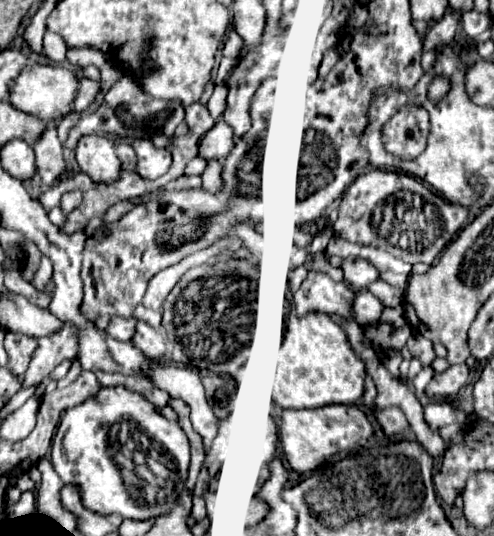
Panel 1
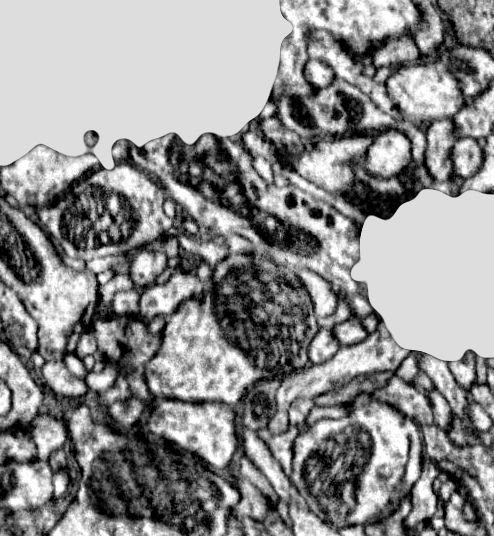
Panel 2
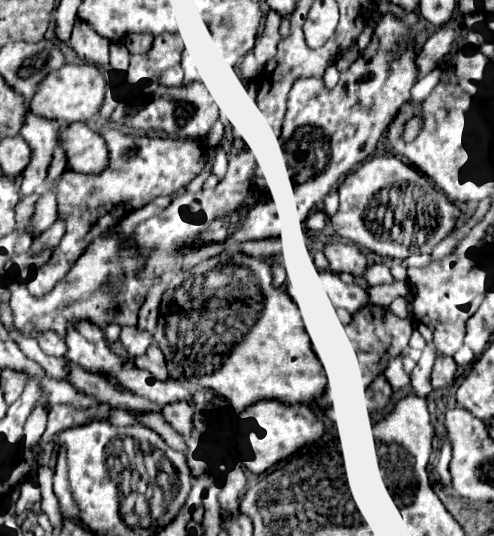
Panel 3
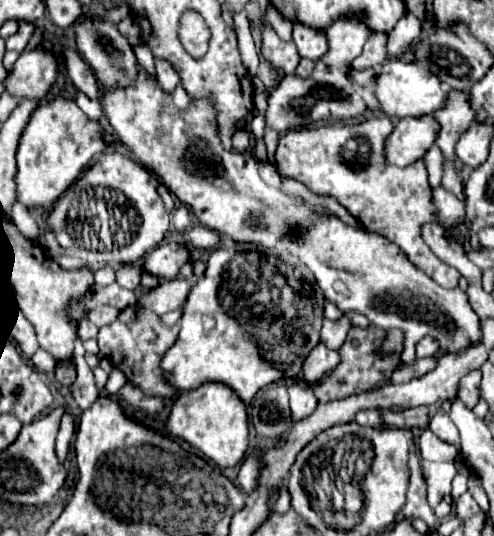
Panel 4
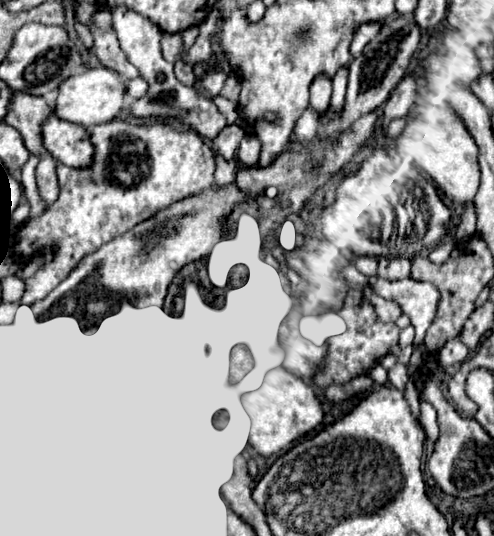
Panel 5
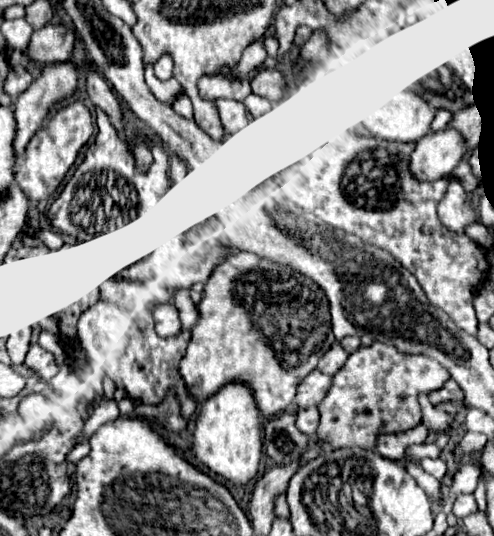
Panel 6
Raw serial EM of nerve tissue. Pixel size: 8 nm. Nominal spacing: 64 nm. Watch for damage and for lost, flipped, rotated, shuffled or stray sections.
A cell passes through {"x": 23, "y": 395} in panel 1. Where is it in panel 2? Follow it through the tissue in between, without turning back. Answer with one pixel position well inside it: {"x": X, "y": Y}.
{"x": 478, "y": 421}

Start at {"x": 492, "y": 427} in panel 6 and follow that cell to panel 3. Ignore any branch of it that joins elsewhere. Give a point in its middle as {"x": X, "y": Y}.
{"x": 14, "y": 385}

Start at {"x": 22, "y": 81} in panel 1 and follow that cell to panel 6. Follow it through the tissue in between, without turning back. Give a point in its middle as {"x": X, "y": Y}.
{"x": 387, "y": 112}

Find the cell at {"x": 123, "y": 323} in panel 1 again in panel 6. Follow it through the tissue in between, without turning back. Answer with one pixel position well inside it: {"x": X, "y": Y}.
{"x": 328, "y": 365}

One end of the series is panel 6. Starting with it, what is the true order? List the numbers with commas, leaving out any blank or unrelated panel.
6, 5, 4, 3, 2, 1

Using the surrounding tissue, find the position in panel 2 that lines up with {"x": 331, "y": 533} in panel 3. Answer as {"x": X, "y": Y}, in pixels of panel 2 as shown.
{"x": 148, "y": 527}

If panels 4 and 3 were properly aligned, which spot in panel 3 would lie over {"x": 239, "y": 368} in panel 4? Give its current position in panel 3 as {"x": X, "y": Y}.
{"x": 236, "y": 376}

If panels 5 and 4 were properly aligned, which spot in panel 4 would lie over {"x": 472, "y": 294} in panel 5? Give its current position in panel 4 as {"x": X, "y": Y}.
{"x": 26, "y": 302}

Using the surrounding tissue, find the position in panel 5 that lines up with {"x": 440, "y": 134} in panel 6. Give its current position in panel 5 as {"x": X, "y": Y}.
{"x": 53, "y": 117}

